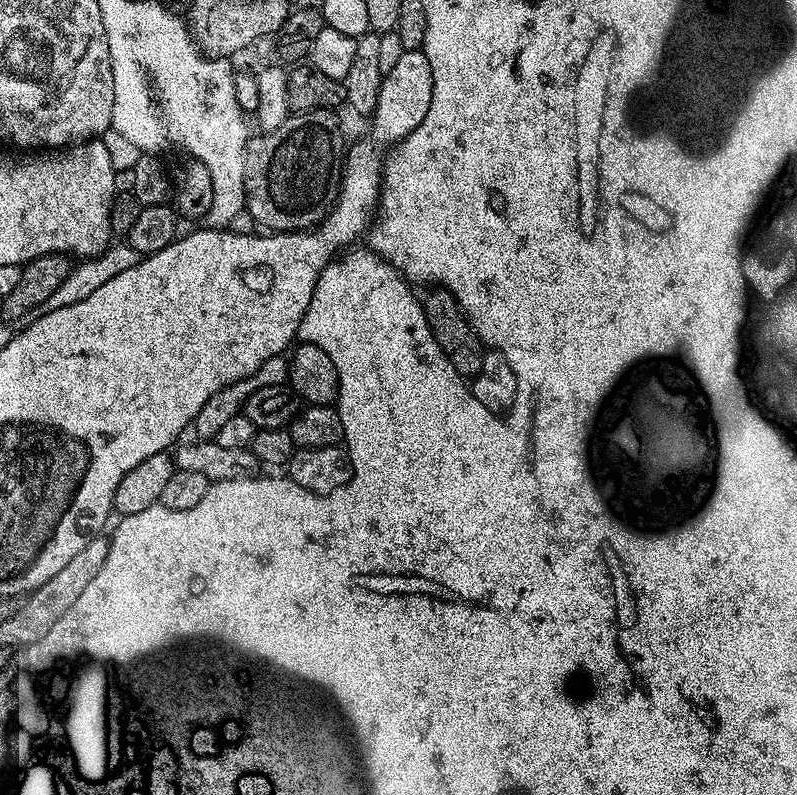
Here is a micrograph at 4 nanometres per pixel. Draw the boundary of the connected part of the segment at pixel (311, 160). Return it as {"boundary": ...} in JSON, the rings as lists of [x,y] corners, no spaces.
{"boundary":[[[319,108],[313,112],[297,112],[289,115],[286,122],[282,122],[282,126],[278,126],[278,130],[273,132],[260,132],[253,135],[248,142],[248,149],[244,155],[244,206],[247,212],[252,216],[253,225],[262,227],[264,230],[272,232],[299,232],[301,230],[311,230],[316,227],[320,221],[328,216],[329,210],[336,205],[336,199],[340,193],[340,182],[344,179],[344,157],[346,155],[346,143],[344,144],[344,132],[340,129],[340,120],[336,117],[335,111]]]}

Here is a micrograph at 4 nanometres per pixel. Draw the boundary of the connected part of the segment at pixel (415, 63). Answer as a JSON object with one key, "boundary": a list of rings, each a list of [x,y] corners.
{"boundary":[[[405,50],[402,58],[398,58],[394,70],[390,70],[383,77],[381,82],[381,93],[377,106],[370,115],[372,122],[372,136],[380,144],[395,145],[397,142],[405,140],[411,132],[426,118],[426,110],[430,110],[430,98],[434,94],[434,74],[430,74],[430,62],[422,50]]]}

